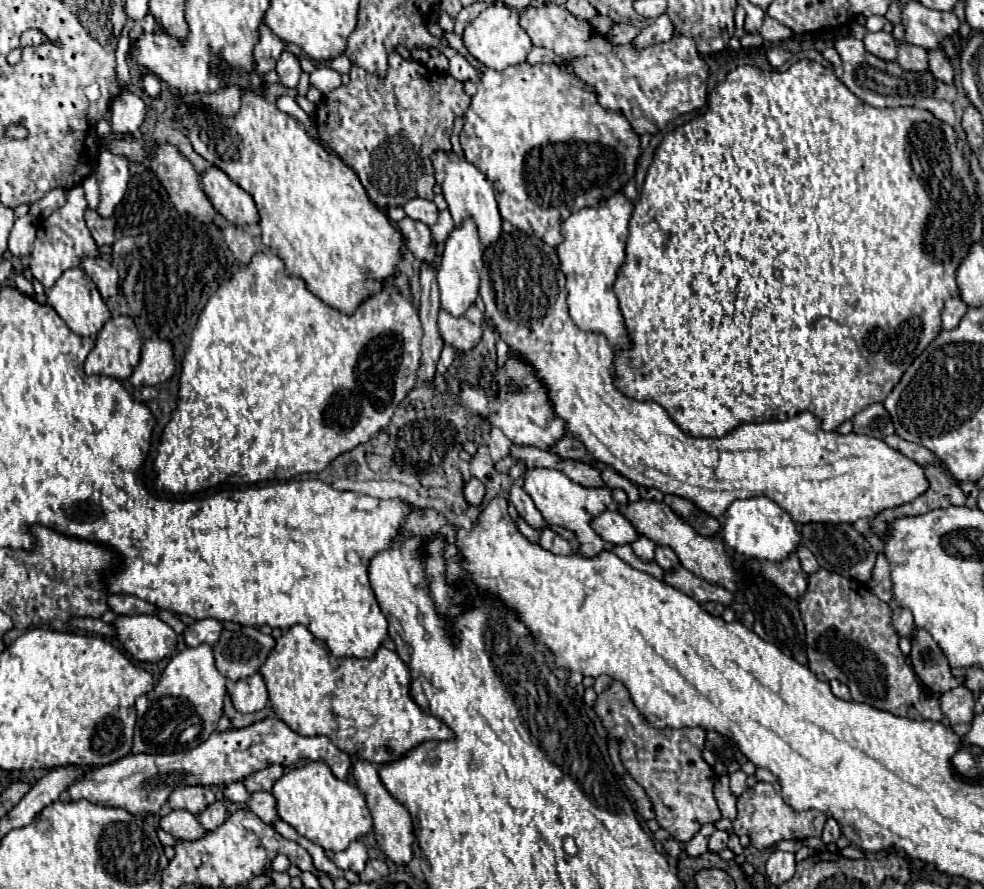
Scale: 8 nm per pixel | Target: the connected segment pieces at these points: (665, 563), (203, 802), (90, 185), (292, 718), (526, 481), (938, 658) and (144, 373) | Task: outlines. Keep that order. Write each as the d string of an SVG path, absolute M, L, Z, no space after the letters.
M657 546L655 548L655 562L663 570L669 570L669 566L673 566L673 562L679 562L679 558L675 556L675 552L669 546Z
M183 786L173 790L173 794L169 796L169 804L173 810L187 810L191 814L201 814L207 806L211 806L215 802L215 792L213 788L207 786Z
M93 174L89 178L85 178L83 188L85 188L85 196L87 196L87 202L89 202L89 208L95 210L99 206L99 186L97 186L97 178Z
M297 624L289 628L271 650L267 662L261 668L265 678L271 708L275 714L301 736L327 736L339 750L347 754L357 754L377 766L401 760L409 750L427 740L453 740L455 734L431 714L425 714L411 698L411 674L407 664L397 656L397 652L381 646L371 660L361 658L337 658L329 648L317 640L305 626Z
M527 468L525 476L523 476L523 488L533 498L535 506L543 514L545 522L555 524L555 526L563 526L563 528L569 528L575 532L581 554L599 554L601 550L613 548L613 544L601 542L601 538L597 538L597 534L593 534L593 528L589 526L589 518L595 518L597 514L601 514L601 510L611 506L611 490L607 486L589 490L589 488L575 484L559 470Z
M917 630L917 634L911 638L911 664L915 674L921 678L925 686L929 686L935 694L943 694L951 688L957 688L963 684L961 678L955 678L951 674L951 668L947 664L945 654L937 646L937 642L931 638L929 632Z
M147 340L141 348L141 362L133 370L129 382L133 388L139 386L157 386L171 378L173 366L173 348L165 340Z

